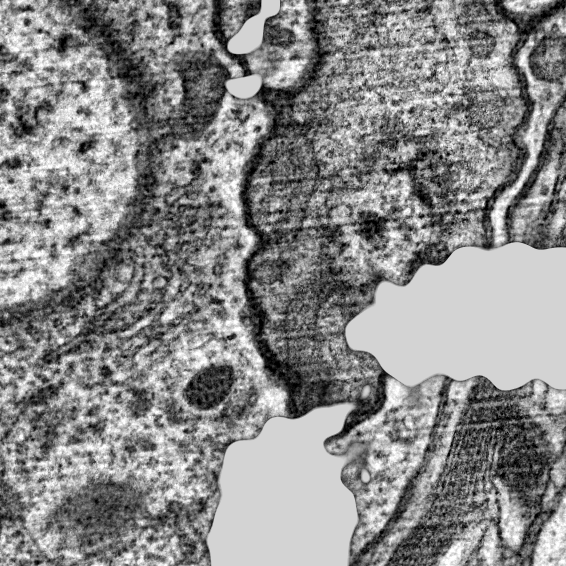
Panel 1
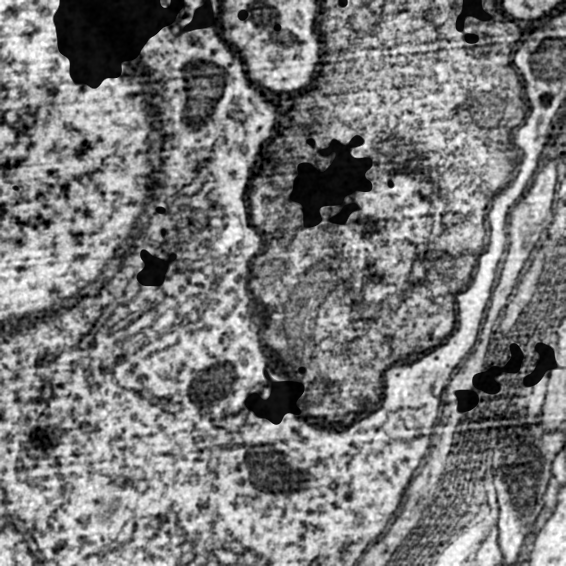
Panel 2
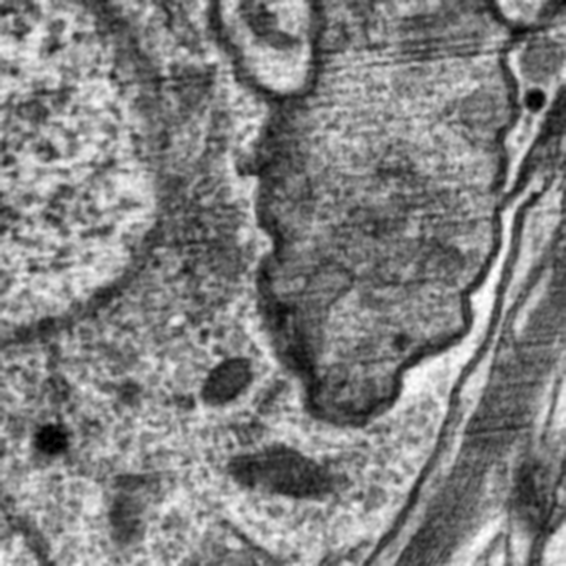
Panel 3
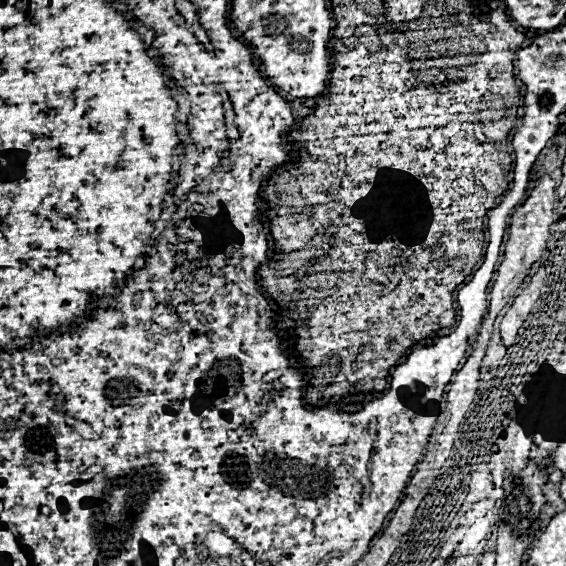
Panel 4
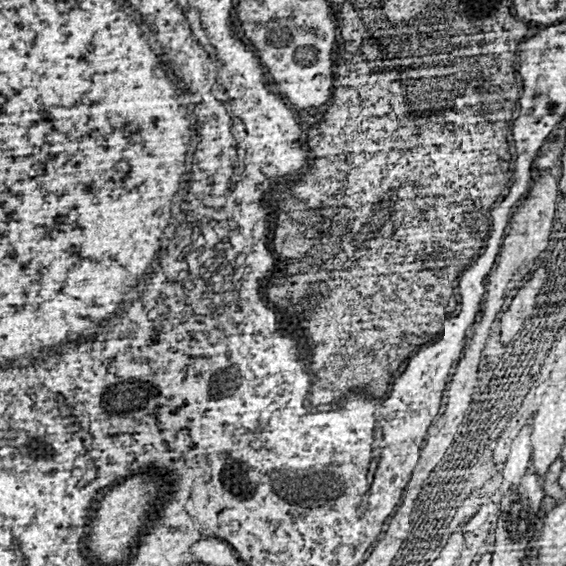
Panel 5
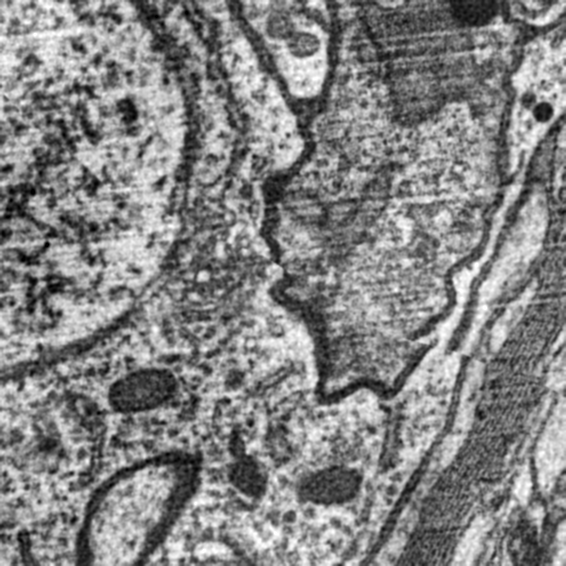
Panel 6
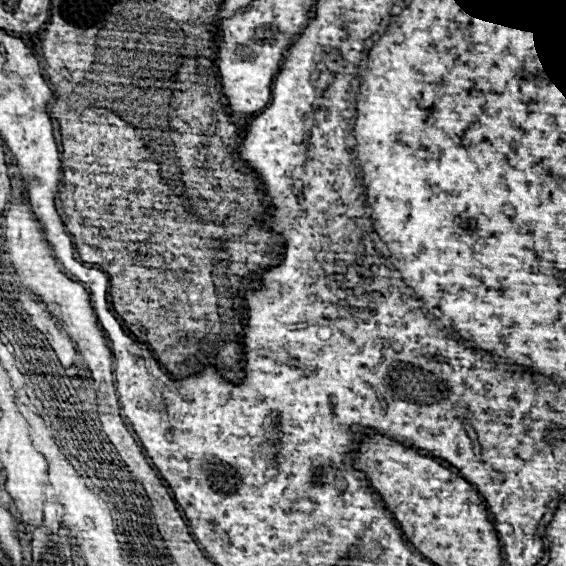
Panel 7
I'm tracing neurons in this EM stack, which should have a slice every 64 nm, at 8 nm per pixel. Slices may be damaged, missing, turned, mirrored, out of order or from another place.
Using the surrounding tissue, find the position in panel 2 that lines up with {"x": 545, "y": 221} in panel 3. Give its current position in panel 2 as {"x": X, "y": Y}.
{"x": 534, "y": 221}

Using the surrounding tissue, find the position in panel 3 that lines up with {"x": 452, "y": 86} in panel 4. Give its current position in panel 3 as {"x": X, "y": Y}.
{"x": 441, "y": 86}

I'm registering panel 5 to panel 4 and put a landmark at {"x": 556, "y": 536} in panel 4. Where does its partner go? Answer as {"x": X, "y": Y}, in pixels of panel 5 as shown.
{"x": 557, "y": 528}

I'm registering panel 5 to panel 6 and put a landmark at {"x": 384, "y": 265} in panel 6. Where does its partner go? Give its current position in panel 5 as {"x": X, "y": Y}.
{"x": 390, "y": 277}

